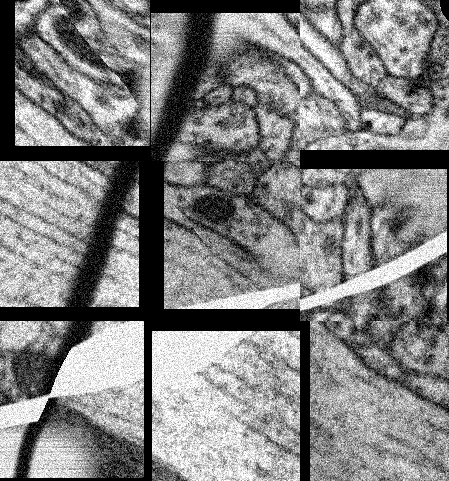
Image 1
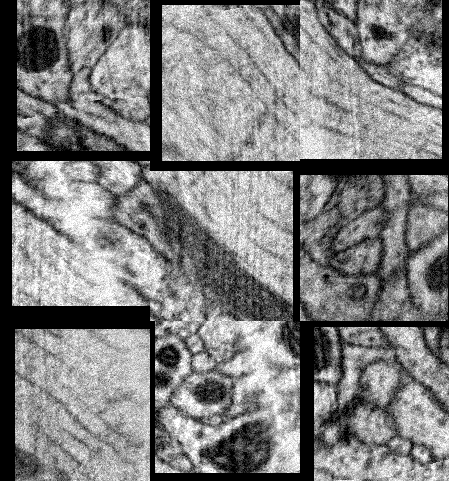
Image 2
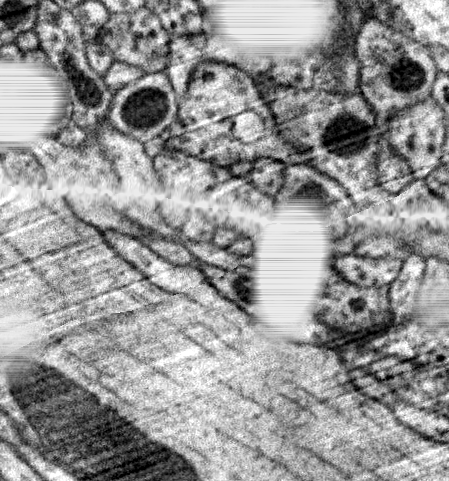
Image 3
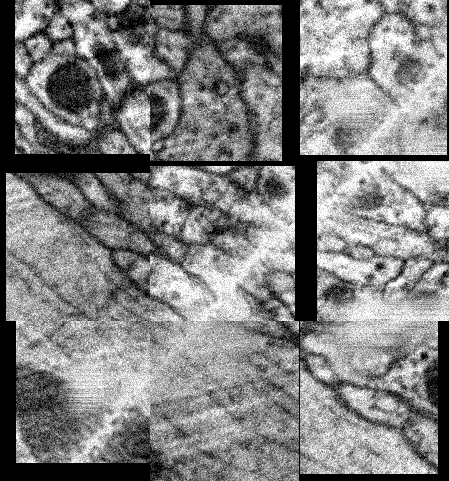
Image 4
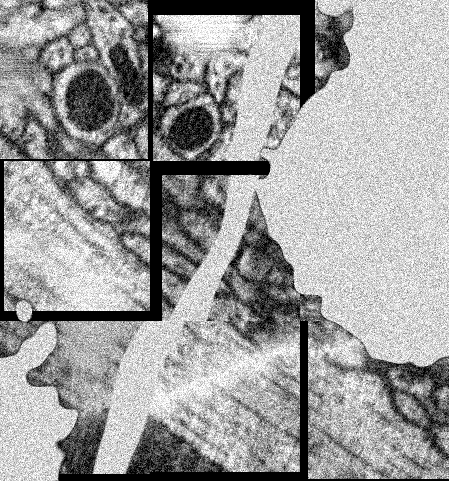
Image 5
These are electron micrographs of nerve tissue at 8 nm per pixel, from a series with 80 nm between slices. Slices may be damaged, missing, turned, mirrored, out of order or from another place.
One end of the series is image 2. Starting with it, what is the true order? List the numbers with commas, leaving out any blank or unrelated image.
2, 1, 3, 5, 4

